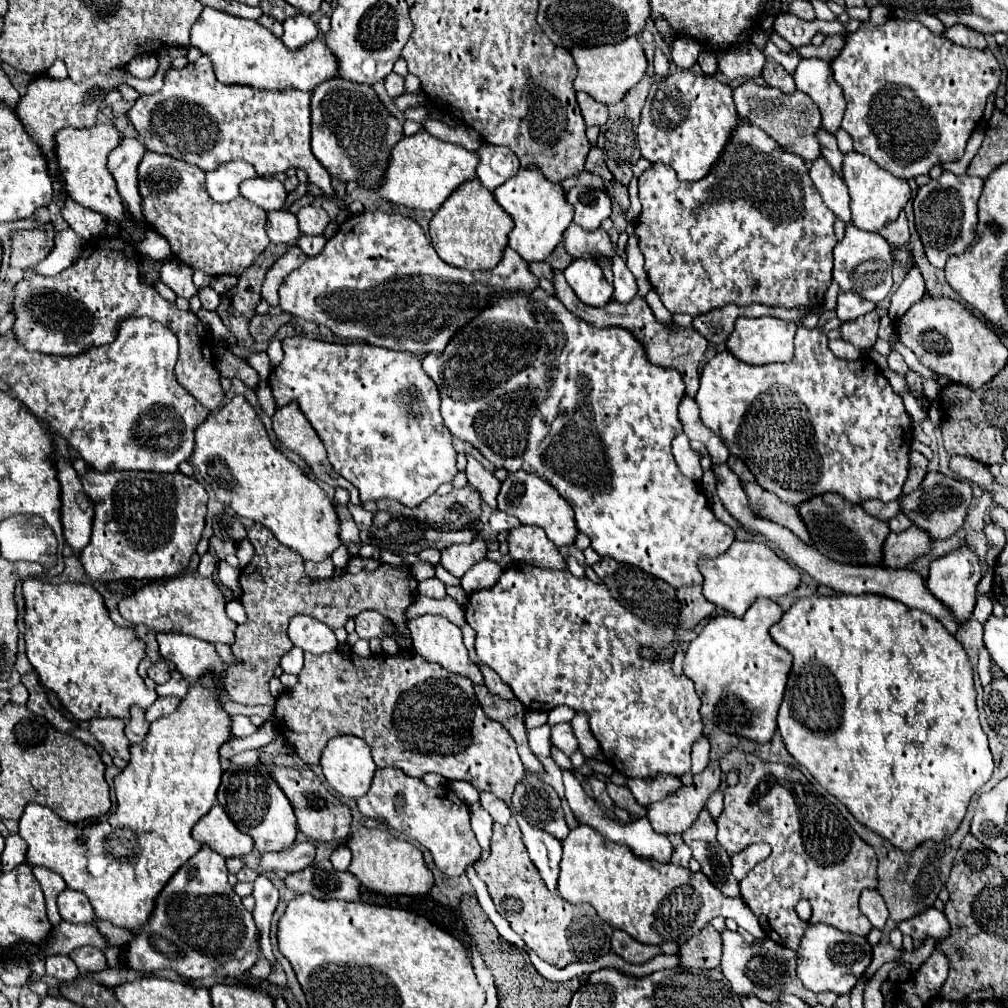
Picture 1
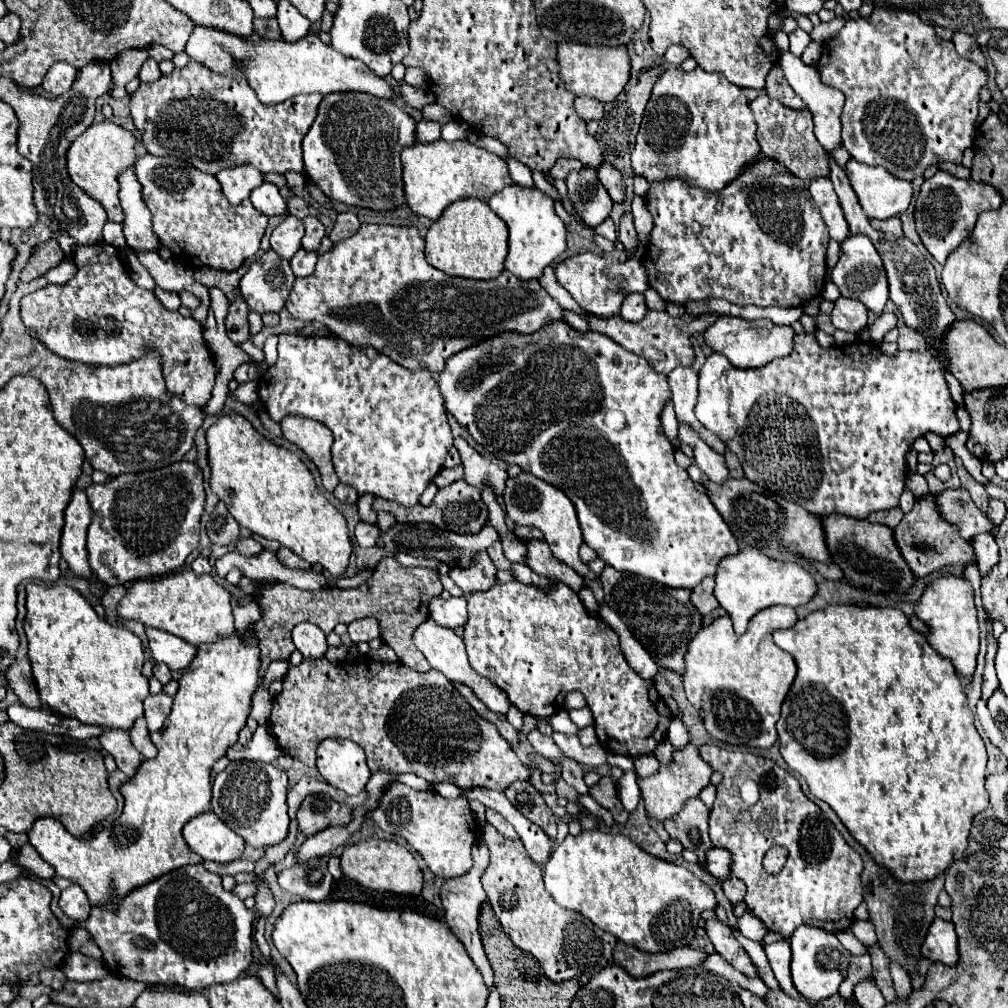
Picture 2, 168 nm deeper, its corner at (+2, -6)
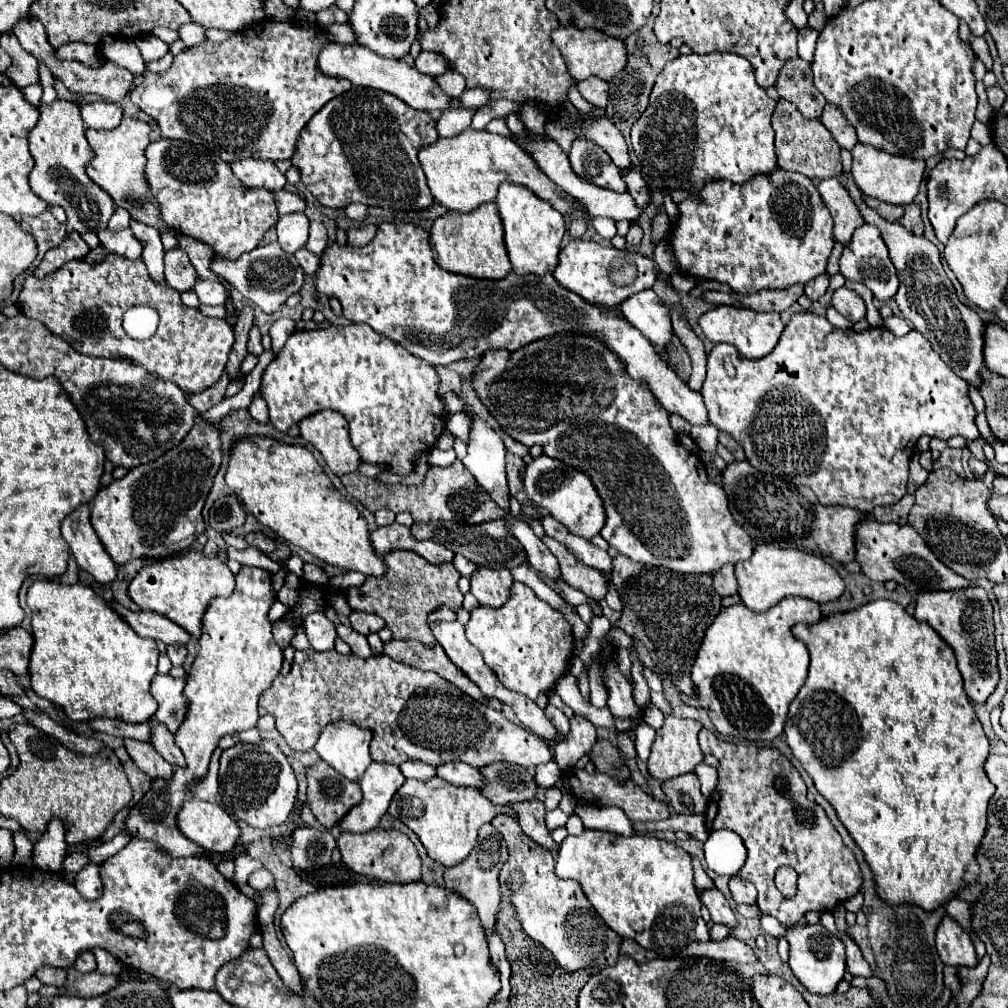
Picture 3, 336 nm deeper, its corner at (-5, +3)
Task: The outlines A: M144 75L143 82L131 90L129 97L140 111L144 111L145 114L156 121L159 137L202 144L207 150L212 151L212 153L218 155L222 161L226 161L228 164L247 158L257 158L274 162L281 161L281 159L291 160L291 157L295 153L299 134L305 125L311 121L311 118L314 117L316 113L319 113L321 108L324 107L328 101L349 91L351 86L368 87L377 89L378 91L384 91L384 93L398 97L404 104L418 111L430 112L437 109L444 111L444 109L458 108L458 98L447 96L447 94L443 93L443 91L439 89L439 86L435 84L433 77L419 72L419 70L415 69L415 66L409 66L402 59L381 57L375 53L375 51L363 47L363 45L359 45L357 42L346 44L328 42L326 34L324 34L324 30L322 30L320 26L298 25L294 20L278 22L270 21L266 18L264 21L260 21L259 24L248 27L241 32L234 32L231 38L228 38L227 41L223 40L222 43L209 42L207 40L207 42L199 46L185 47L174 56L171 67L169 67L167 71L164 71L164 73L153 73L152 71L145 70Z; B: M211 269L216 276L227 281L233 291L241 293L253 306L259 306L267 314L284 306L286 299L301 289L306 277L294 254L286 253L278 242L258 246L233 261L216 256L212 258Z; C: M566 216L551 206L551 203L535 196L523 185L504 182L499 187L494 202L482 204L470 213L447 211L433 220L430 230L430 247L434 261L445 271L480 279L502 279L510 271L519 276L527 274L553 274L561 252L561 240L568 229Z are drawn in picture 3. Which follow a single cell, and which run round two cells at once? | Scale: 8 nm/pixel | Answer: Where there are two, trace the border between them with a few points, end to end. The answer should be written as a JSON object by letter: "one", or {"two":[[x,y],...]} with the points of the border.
{"A":{"two":[[327,41],[316,54],[316,66],[324,74],[346,78],[352,85]]},"B":"one","C":{"two":[[495,202],[502,224],[503,244],[512,269]]}}

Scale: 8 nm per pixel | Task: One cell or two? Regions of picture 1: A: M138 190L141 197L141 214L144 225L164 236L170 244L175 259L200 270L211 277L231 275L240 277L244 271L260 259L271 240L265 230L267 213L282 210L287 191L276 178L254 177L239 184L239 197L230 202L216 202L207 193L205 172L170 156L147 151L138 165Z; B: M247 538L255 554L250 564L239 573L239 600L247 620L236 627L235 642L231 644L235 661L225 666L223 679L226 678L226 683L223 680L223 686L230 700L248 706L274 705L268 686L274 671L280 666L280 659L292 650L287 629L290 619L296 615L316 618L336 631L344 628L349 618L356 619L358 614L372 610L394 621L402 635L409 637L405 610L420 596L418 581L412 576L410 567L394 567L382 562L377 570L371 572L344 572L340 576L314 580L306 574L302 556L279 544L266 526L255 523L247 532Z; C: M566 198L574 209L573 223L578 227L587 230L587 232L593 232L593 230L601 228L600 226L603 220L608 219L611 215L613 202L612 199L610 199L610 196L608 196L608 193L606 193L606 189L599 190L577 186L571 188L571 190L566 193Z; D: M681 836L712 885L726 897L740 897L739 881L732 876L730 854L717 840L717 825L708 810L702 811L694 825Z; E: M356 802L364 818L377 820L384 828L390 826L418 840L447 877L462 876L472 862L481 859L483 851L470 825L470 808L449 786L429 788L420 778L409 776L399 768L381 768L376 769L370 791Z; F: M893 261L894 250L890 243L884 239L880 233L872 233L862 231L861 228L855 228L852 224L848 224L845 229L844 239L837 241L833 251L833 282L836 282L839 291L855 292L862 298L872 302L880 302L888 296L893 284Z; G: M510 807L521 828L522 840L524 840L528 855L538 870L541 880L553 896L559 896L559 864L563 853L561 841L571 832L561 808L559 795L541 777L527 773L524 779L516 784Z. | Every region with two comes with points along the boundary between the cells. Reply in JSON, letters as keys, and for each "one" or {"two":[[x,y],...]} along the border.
{"A":{"two":[[239,197],[254,203],[267,212]]},"B":"one","C":"one","D":"one","E":"one","F":"one","G":{"two":[[514,814],[520,814],[532,826],[547,831],[560,841]]}}

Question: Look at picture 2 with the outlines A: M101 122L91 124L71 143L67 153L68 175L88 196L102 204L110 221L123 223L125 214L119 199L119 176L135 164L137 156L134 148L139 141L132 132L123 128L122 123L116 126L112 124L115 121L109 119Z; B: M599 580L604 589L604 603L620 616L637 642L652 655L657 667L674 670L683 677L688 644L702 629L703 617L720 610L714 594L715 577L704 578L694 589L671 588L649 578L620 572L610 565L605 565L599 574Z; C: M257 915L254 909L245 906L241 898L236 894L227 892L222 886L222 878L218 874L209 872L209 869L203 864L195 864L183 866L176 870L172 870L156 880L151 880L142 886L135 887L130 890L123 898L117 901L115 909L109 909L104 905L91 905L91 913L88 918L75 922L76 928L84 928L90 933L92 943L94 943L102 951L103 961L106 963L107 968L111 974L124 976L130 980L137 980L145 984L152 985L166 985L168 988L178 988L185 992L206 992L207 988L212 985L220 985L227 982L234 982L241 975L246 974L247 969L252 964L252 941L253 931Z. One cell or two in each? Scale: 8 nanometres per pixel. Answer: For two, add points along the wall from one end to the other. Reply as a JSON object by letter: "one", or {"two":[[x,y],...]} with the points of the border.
{"A":"one","B":{"two":[[692,589],[690,601],[703,616]]},"C":"one"}

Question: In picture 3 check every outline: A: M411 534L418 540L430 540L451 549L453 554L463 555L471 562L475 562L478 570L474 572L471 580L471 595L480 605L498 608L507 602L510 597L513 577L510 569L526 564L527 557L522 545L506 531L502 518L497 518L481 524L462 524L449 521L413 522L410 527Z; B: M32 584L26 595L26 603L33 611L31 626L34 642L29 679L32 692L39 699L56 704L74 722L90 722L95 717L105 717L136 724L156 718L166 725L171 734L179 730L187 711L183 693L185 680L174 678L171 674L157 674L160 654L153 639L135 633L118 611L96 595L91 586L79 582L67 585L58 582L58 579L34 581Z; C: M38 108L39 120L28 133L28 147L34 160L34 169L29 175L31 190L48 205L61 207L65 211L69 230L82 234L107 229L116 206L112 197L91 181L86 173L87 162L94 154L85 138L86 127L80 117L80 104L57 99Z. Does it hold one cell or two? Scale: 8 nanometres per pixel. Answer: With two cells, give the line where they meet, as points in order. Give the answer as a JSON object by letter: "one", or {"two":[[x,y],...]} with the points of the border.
{"A":{"two":[[478,566],[490,568],[506,567],[509,570]]},"B":{"two":[[156,673],[149,683],[149,692],[157,703],[154,717]]},"C":"one"}

